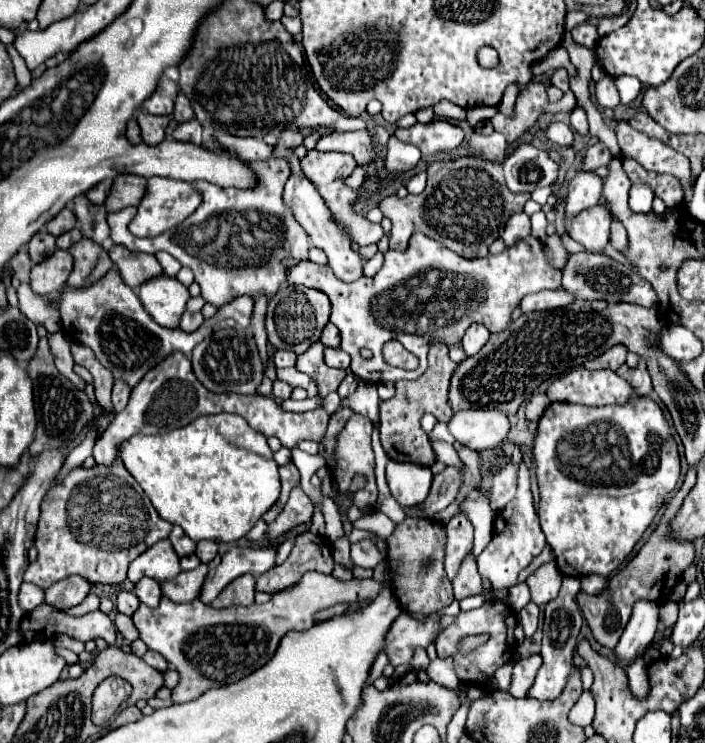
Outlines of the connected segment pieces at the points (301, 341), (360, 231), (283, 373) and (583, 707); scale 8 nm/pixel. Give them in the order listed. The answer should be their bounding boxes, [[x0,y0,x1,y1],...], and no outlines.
[[266,285,330,355],[300,151,384,247],[276,367,318,397],[568,691,594,727]]

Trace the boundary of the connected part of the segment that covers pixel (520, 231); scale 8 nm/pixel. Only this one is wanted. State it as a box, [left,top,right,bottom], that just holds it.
[502,213,530,247]

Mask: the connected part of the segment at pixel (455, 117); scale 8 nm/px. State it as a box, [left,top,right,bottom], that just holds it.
[434,101,466,121]

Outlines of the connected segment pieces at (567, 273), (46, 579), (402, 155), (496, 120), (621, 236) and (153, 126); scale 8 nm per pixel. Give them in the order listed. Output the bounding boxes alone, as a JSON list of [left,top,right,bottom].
[[562,253,656,307],[24,459,172,589],[384,141,420,175],[492,81,577,143],[610,221,626,251],[138,109,170,145]]

